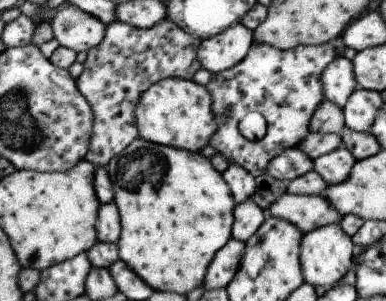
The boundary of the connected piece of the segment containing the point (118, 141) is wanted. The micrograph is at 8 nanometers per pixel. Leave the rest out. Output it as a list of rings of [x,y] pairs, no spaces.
[[[167,18],[148,29],[117,20],[105,27],[103,40],[86,52],[80,76],[74,80],[77,90],[92,110],[85,161],[95,168],[105,168],[110,158],[138,138],[133,111],[139,95],[153,83],[167,77],[191,81],[193,74],[200,69],[196,60],[200,42],[200,39],[193,38],[193,35],[187,34]]]

